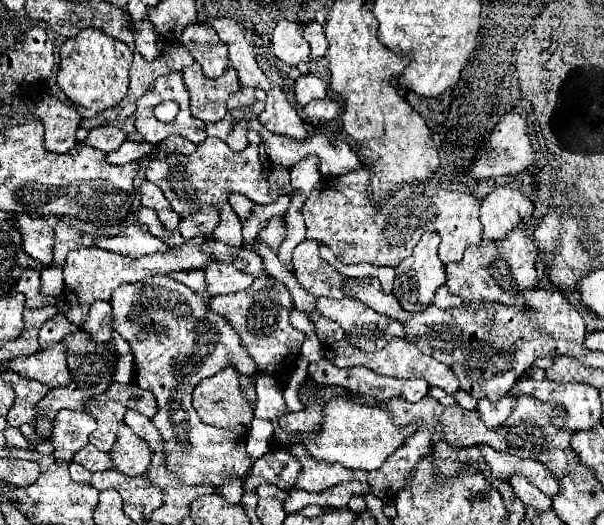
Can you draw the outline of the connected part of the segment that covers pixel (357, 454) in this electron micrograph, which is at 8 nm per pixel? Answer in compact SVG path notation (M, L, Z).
M342 394L342 396L330 398L330 402L324 404L322 424L316 432L308 432L306 436L290 436L286 430L278 428L278 430L274 430L270 448L272 450L290 450L290 448L294 448L294 444L302 444L304 448L308 448L308 452L310 452L310 456L314 456L314 460L338 462L352 470L376 470L418 428L420 428L418 420L404 424L400 428L398 424L394 424L394 416L390 416L390 412L386 408L362 406L362 404L356 404L350 396Z

